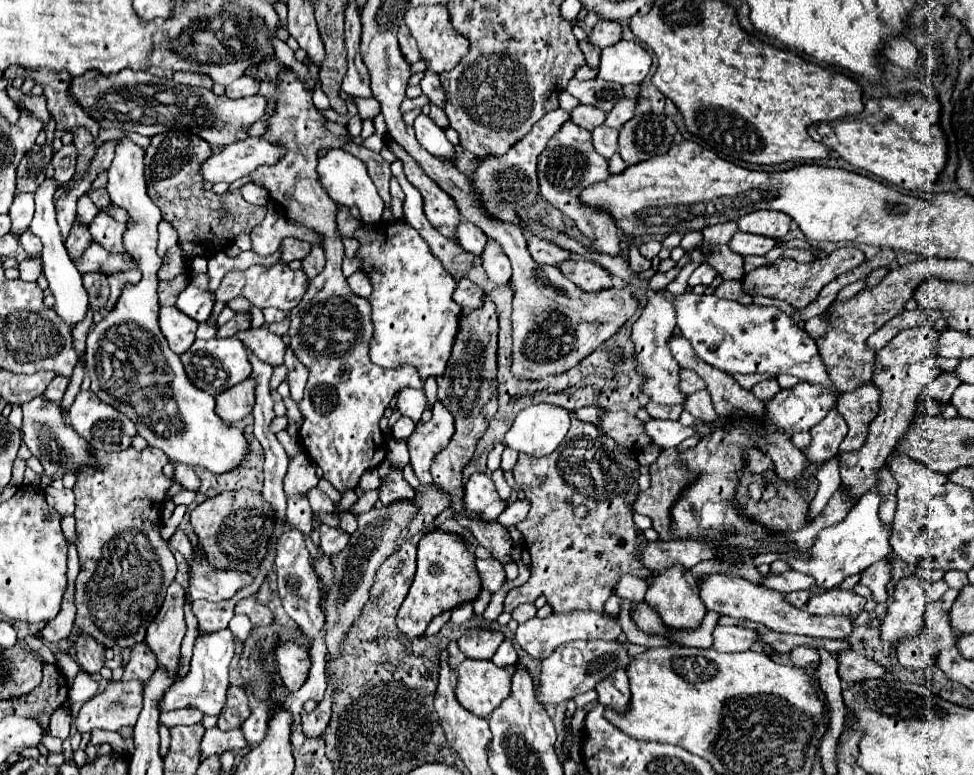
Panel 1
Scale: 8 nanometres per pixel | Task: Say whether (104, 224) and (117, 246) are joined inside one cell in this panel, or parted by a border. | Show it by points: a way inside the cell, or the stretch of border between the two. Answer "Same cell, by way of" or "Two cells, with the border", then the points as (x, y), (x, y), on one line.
Same cell, by way of (111, 222)

